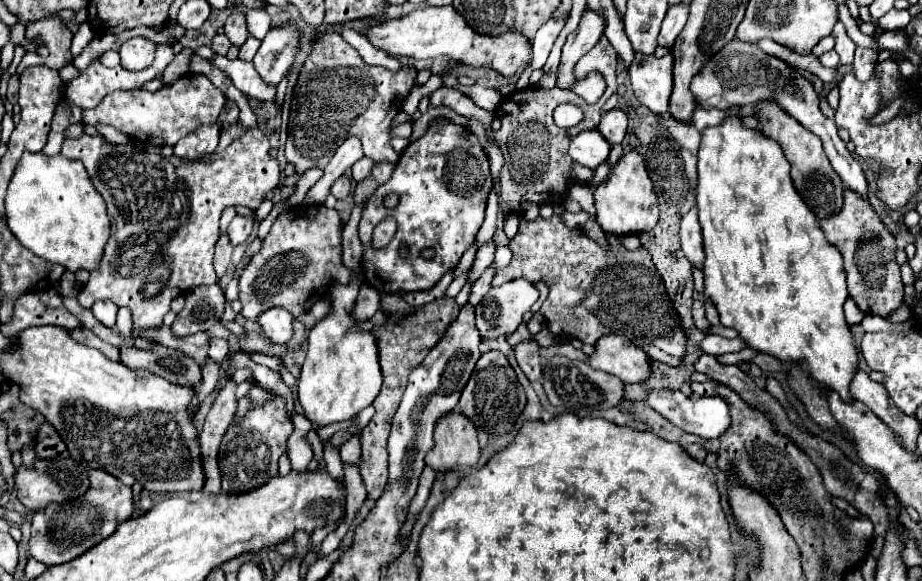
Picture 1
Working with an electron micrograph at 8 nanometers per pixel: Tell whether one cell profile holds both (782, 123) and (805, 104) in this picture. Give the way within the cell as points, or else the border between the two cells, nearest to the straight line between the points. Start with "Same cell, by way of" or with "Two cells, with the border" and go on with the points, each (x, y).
Two cells, with the border (754, 106), (760, 102), (777, 102), (792, 118), (795, 118), (803, 127), (817, 135), (822, 141), (823, 149), (833, 169), (841, 178)

